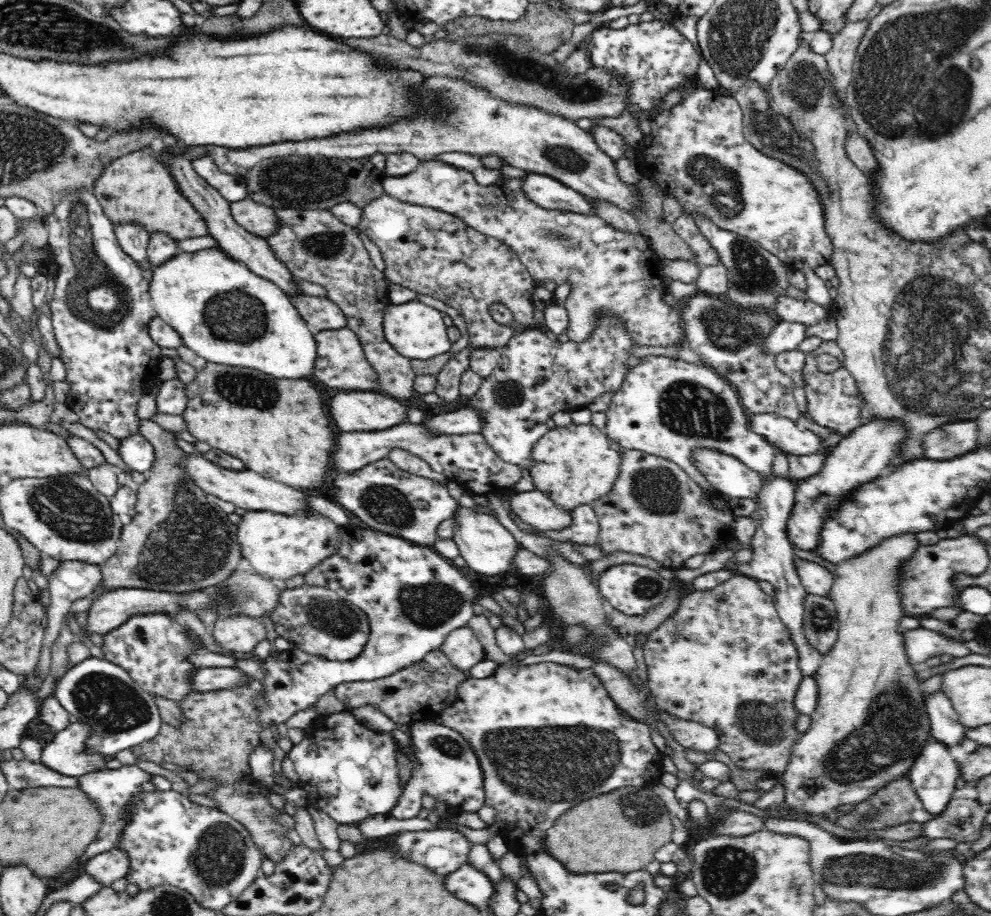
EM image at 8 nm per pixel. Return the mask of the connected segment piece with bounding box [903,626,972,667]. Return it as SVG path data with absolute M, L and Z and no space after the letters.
M923 627L904 630L905 652L911 664L925 667L925 663L939 654L951 654L955 658L969 656L971 651L958 640L946 639L943 634Z

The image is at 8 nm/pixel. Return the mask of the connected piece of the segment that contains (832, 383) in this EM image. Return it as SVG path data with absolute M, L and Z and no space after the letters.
M836 340L823 341L823 343L811 352L805 353L805 366L802 372L804 376L804 394L806 395L806 413L820 426L830 428L838 434L847 437L857 426L860 426L861 403L860 394L856 390L855 379L844 366L832 373L823 373L816 365L816 356L830 354L838 360L844 360L844 353Z

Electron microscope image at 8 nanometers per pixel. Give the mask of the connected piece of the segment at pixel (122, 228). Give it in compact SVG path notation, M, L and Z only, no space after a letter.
M132 223L116 225L114 230L124 253L136 260L136 263L145 264L151 239L148 231L142 225L132 225Z

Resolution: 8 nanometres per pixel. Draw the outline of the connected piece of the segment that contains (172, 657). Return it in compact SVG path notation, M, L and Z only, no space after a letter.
M144 612L130 617L124 624L103 635L101 648L105 660L123 668L133 678L133 682L142 687L148 694L178 701L195 693L195 688L192 688L191 684L194 666L184 658L184 656L194 654L191 636L188 636L188 632L184 632L184 628L174 620L174 617L164 612Z

